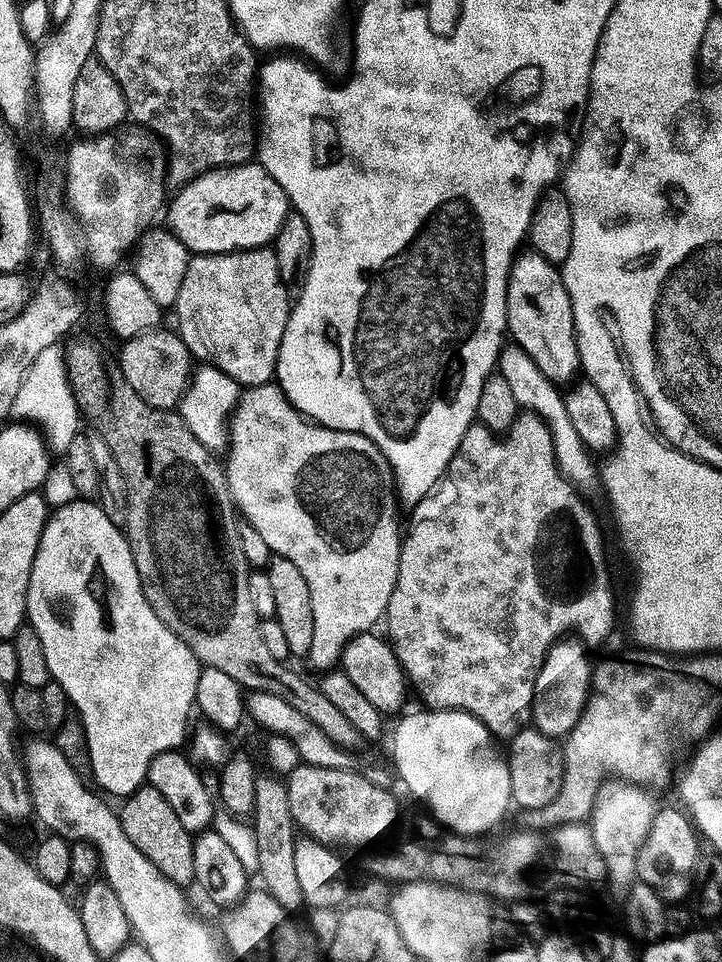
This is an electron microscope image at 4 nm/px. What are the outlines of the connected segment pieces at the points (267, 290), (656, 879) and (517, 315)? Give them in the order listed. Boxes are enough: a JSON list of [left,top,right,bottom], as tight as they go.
[[174,247,294,390],[636,811,698,906],[506,250,581,386]]

